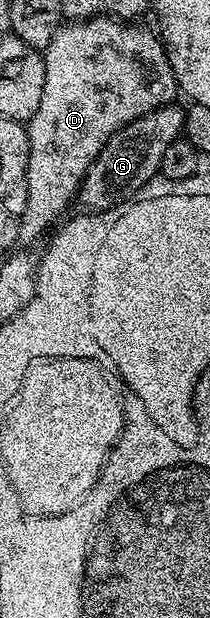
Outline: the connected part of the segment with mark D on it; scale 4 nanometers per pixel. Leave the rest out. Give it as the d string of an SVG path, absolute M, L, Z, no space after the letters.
M96 17L67 21L55 32L42 52L45 65L45 85L41 89L41 105L26 124L29 137L29 201L19 219L19 233L24 240L35 239L72 202L76 202L79 186L83 183L89 165L101 153L107 139L125 125L137 121L153 109L168 106L177 95L175 70L167 60L162 39L151 35L134 22L114 17Z

